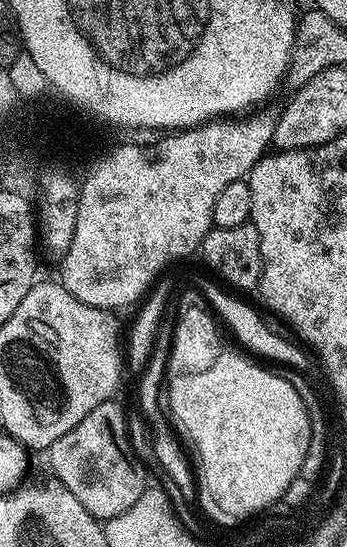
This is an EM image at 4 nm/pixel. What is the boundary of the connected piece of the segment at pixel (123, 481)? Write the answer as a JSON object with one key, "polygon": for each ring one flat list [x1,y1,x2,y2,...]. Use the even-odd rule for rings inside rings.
{"polygon":[[110,400,91,408,67,436,59,436,47,451,52,477,87,508,92,518,108,520,127,512,147,489,145,470,129,443,125,414,117,400]]}

